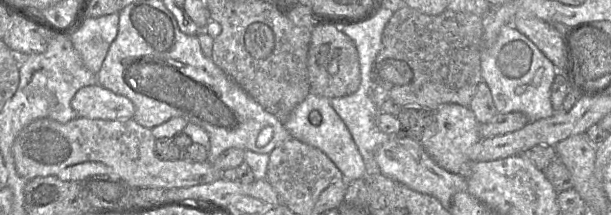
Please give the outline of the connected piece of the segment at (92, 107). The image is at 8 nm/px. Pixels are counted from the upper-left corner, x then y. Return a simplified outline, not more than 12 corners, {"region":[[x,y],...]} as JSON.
{"region":[[98,83],[71,100],[79,117],[131,119],[130,99]]}

